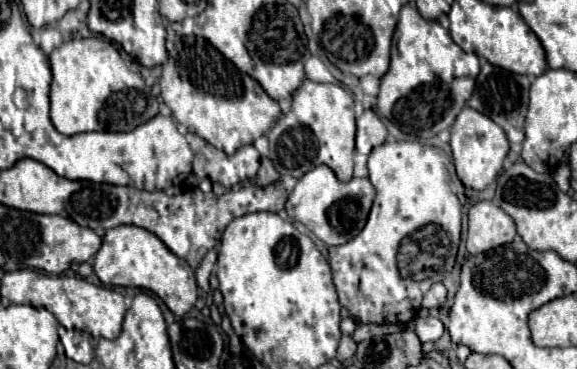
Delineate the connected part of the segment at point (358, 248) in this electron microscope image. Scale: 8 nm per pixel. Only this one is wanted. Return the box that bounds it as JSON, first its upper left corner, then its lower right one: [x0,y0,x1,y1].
[329,141,461,325]

